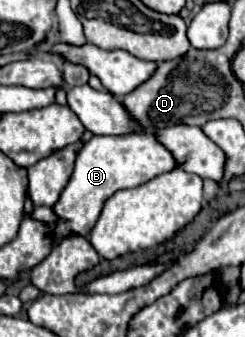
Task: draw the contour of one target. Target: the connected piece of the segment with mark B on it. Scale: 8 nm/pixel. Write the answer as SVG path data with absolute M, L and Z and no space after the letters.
M144 132L126 136L92 136L92 140L80 148L70 182L54 204L54 214L58 220L52 224L48 234L54 240L54 246L72 234L88 236L102 212L104 202L116 190L140 186L142 182L148 182L166 170L174 170L174 166L176 162L172 154L152 134Z

